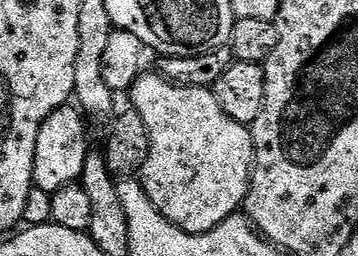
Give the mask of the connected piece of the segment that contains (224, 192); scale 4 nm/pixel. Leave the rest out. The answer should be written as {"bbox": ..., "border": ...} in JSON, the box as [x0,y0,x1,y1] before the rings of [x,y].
{"bbox":[128,71,256,233],"border":[[[158,71],[139,73],[128,91],[128,97],[129,104],[138,112],[140,119],[144,119],[144,127],[148,127],[150,132],[150,150],[140,180],[154,206],[185,233],[207,233],[224,219],[235,216],[250,190],[250,175],[256,156],[251,130],[236,123],[236,119],[224,115],[220,103],[216,103],[209,88],[176,85],[173,81],[167,81]]]}

